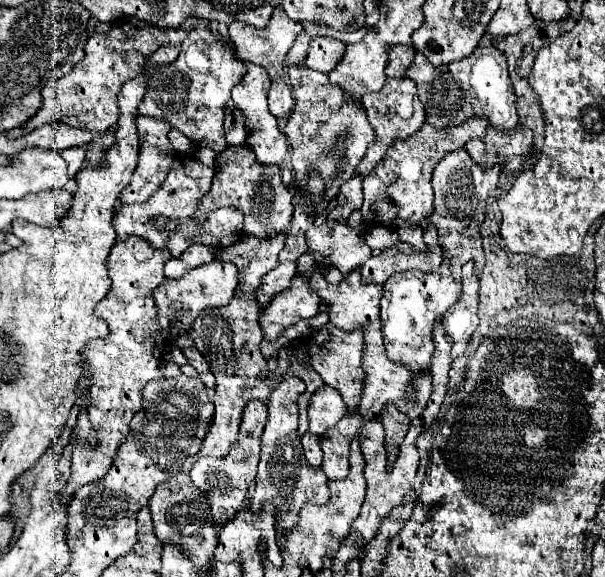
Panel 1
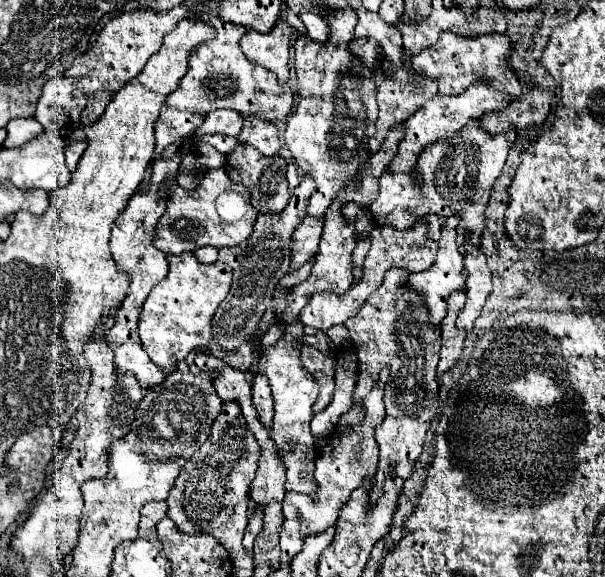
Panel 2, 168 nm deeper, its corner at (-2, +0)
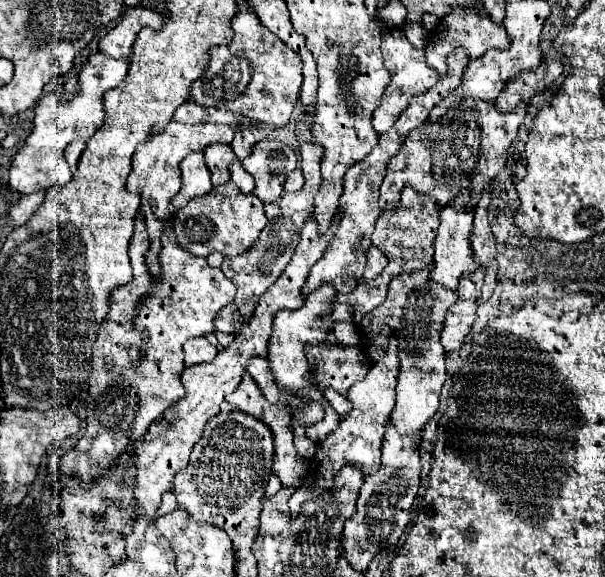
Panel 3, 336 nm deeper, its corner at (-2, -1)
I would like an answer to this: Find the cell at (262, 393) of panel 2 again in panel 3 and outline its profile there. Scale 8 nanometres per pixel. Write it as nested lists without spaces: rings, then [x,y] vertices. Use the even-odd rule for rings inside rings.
[[[250,358],[250,362],[246,364],[246,372],[256,380],[256,384],[260,386],[262,394],[266,396],[268,402],[278,402],[280,400],[280,390],[278,386],[274,386],[274,374],[270,374],[270,366],[266,362],[266,358]]]

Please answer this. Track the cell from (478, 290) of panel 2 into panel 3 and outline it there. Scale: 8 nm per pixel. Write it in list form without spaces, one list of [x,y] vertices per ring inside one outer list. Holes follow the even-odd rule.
[[[490,186],[482,192],[482,198],[476,206],[474,216],[474,232],[472,232],[472,250],[476,254],[476,260],[486,266],[486,278],[482,286],[482,298],[478,302],[484,302],[492,290],[496,288],[496,240],[492,234],[492,228],[488,224],[488,206],[490,206]]]

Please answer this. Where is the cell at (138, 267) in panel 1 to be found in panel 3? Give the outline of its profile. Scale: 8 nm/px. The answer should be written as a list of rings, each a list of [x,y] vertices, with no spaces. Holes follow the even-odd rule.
[[[168,122],[166,126],[162,126],[162,130],[154,130],[154,134],[142,144],[138,146],[134,160],[132,160],[132,174],[128,178],[128,188],[132,192],[138,190],[140,198],[142,198],[142,212],[146,216],[146,226],[148,226],[148,234],[150,234],[150,252],[146,256],[148,260],[148,268],[154,276],[158,276],[160,264],[158,264],[158,252],[160,252],[160,234],[162,234],[162,226],[166,216],[170,216],[170,200],[178,194],[178,190],[182,188],[182,176],[180,176],[180,162],[192,154],[192,152],[202,152],[206,146],[220,142],[220,144],[230,144],[234,138],[234,128],[226,126],[226,124],[198,124],[198,126],[186,126],[180,122]]]

